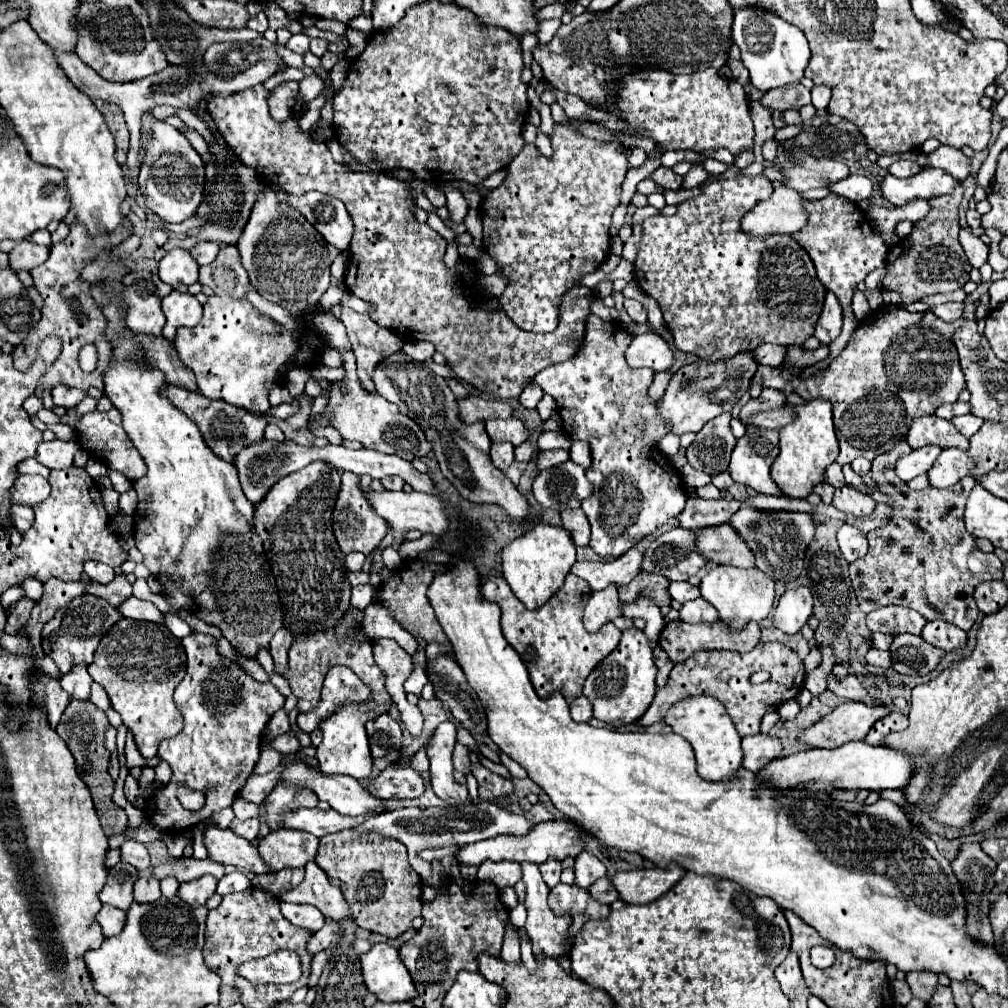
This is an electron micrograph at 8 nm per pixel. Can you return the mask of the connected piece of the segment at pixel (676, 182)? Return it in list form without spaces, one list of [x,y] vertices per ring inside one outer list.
[[[666,167],[656,169],[656,171],[650,175],[650,179],[654,179],[654,181],[656,181],[658,185],[662,185],[664,189],[672,189],[672,191],[680,189],[680,185],[682,185],[682,177],[676,175],[674,171],[666,169]]]

